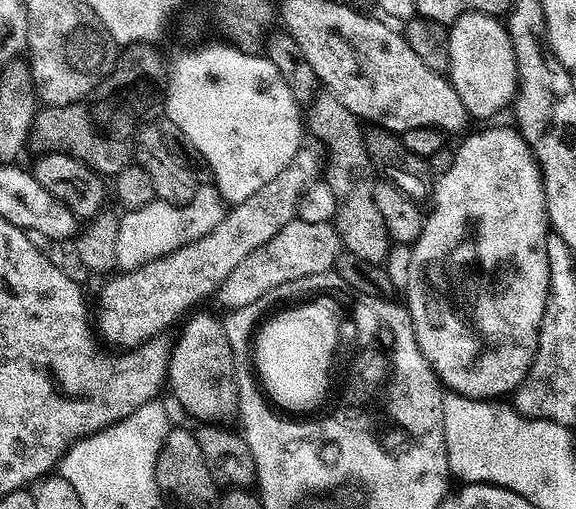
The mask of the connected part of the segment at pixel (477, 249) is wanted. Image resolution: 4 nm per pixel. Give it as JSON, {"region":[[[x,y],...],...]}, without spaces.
{"region":[[[515,127],[484,128],[481,132],[472,132],[452,153],[450,168],[438,176],[430,193],[432,213],[427,213],[424,228],[416,243],[411,245],[412,260],[402,284],[402,296],[408,300],[409,315],[413,318],[418,350],[436,375],[437,381],[447,391],[457,392],[460,396],[475,400],[496,400],[515,392],[522,378],[528,373],[528,367],[536,353],[536,343],[540,340],[540,322],[544,313],[545,300],[548,297],[548,255],[546,242],[550,235],[544,183],[540,177],[540,168],[528,149],[528,143],[521,138]]]}

